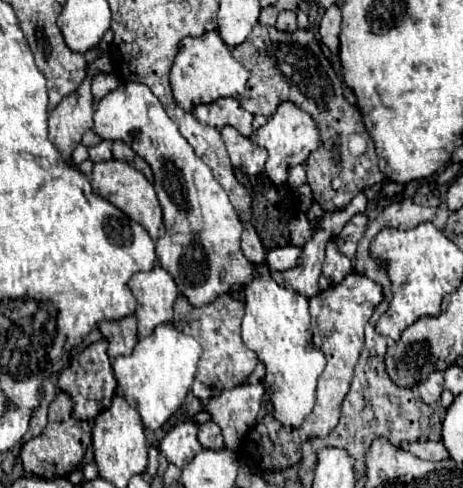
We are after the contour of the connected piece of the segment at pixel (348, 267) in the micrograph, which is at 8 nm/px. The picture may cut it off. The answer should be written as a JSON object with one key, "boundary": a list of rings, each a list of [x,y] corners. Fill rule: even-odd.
{"boundary":[[[337,239],[329,241],[327,245],[327,257],[325,257],[325,263],[323,263],[323,275],[333,283],[341,283],[349,273],[353,271],[353,263],[351,259],[347,259],[345,255],[339,253],[337,249]]]}

